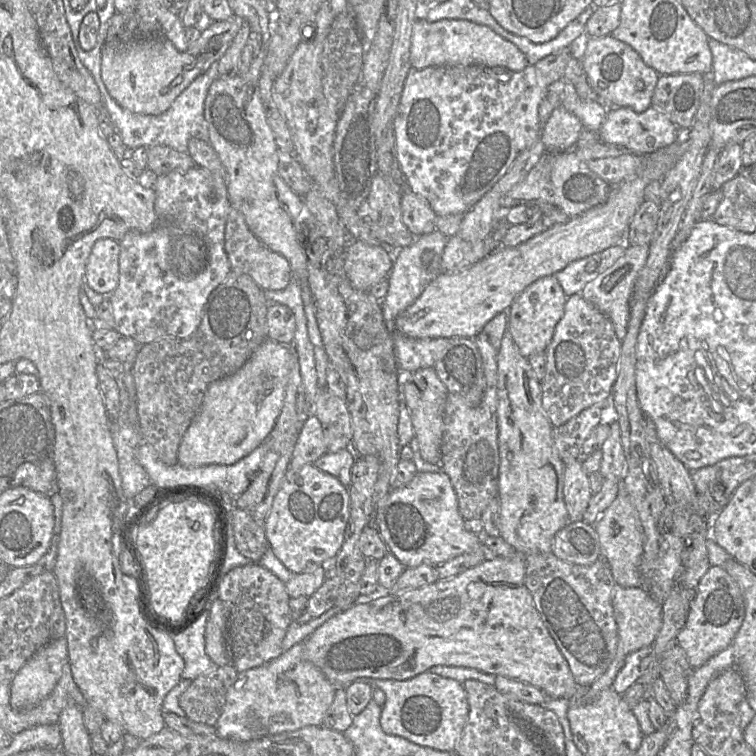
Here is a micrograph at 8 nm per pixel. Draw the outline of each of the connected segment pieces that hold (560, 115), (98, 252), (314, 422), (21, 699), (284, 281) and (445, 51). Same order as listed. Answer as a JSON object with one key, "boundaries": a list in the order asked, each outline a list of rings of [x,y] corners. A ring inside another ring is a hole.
{"boundaries":[[[[559,105],[542,126],[540,139],[546,151],[563,152],[576,146],[583,129],[579,118]]],[[[98,239],[90,252],[86,271],[86,284],[97,293],[109,296],[119,281],[119,241]]],[[[311,414],[302,426],[289,467],[298,470],[305,464],[313,464],[326,453],[328,451],[321,422],[314,414]]],[[[65,637],[41,647],[22,666],[10,683],[10,705],[15,710],[31,708],[47,697],[68,663]]],[[[233,207],[225,224],[224,250],[231,270],[249,275],[262,290],[283,290],[293,279],[288,260],[266,247],[249,230],[243,215]]],[[[418,18],[412,30],[410,64],[412,69],[423,69],[429,66],[479,65],[522,71],[528,62],[517,46],[488,26],[464,19],[443,19],[430,23]]]]}

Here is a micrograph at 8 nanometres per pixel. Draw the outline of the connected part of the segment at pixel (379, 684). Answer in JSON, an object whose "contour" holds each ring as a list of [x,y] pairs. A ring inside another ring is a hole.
{"contour":[[[423,672],[408,680],[369,678],[356,681],[366,682],[385,693],[386,699],[382,706],[380,726],[386,734],[400,736],[420,746],[454,753],[455,744],[462,734],[469,715],[467,694],[462,683],[430,672]]]}

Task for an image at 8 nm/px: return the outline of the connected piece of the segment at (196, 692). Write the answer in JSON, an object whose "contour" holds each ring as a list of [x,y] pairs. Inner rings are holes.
{"contour":[[[228,664],[193,680],[179,697],[179,705],[185,716],[193,722],[215,726],[237,675],[234,666]]]}

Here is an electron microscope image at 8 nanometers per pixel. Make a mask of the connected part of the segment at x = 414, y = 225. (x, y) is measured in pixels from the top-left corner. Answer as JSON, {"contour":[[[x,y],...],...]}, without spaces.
{"contour":[[[403,191],[401,196],[402,221],[415,237],[436,230],[436,213],[426,198],[412,192]]]}

